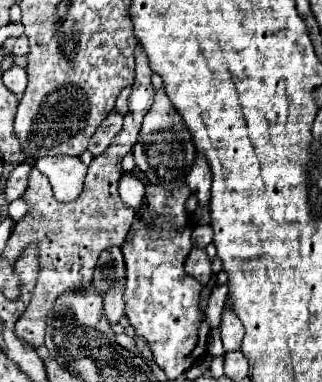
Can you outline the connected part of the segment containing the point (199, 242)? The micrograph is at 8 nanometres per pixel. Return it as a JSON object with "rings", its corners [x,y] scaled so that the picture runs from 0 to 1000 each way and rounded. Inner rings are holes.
{"rings":[[[606,589],[596,599],[596,636],[615,652],[634,652],[658,631],[661,602],[652,589]]]}

